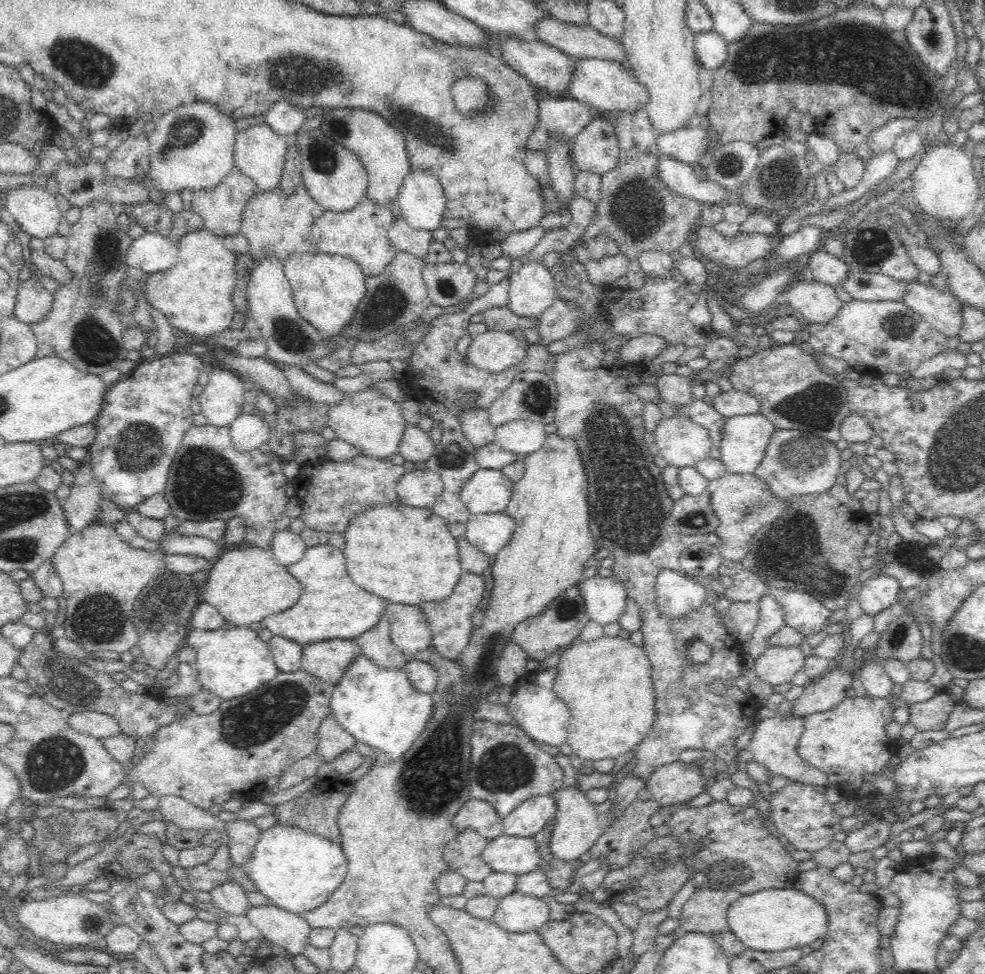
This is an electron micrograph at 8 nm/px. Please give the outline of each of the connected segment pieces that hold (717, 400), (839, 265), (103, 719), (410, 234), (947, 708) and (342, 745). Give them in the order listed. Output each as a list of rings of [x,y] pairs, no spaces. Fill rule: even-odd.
[[[732,389],[730,392],[721,391],[712,397],[714,398],[712,407],[724,418],[760,414],[760,403],[743,391],[736,389]]]
[[[823,250],[808,254],[803,262],[812,271],[814,281],[830,287],[842,284],[850,272],[843,258],[836,258]]]
[[[85,710],[69,713],[67,723],[74,731],[97,738],[98,741],[106,740],[108,737],[120,736],[123,733],[114,717],[98,711]]]
[[[400,216],[394,219],[391,227],[388,229],[389,241],[394,247],[394,251],[408,252],[424,260],[428,255],[429,246],[432,242],[432,233],[426,230],[416,230],[408,225],[408,221]]]
[[[939,691],[934,698],[909,706],[909,722],[918,732],[942,731],[954,705],[960,703]]]
[[[328,713],[320,723],[317,742],[317,753],[323,756],[323,763],[333,763],[338,755],[354,747],[354,737],[340,726],[333,713]]]

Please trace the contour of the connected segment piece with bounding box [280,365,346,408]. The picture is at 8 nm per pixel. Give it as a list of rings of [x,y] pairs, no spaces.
[[[286,365],[281,367],[298,398],[314,400],[326,404],[329,408],[346,400],[346,393],[338,390],[332,383],[324,383],[314,379],[304,369]]]

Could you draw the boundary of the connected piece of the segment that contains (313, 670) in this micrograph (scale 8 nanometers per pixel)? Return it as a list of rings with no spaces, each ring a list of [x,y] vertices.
[[[354,639],[316,641],[303,646],[301,670],[333,686],[360,653]]]

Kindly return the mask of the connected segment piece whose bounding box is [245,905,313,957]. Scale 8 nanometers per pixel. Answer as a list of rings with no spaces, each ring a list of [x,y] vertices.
[[[250,905],[245,916],[258,928],[263,938],[286,948],[292,957],[302,954],[303,948],[309,944],[309,934],[313,928],[299,914],[276,905]]]

